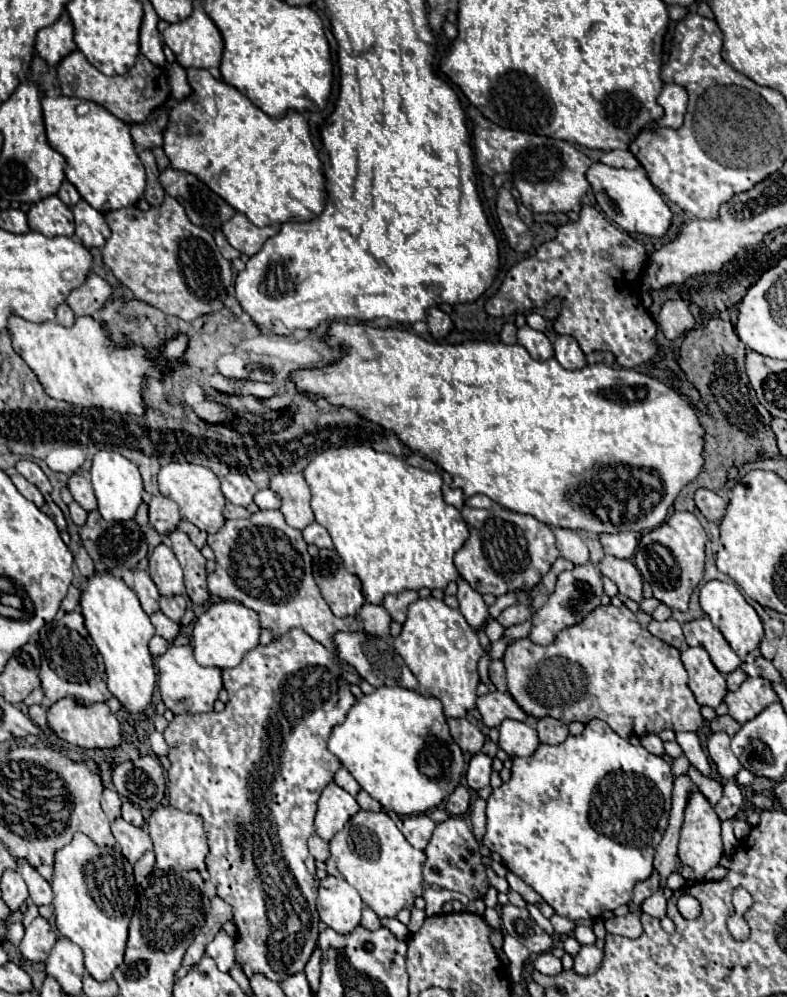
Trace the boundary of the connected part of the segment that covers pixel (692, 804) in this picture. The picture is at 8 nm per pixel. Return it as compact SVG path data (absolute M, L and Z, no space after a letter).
M694 791L688 799L686 807L686 817L682 825L682 835L680 835L680 845L678 845L678 857L684 865L692 869L694 881L704 881L704 875L718 865L722 857L722 839L720 839L720 819L714 811L714 807L708 803L708 799L700 793Z

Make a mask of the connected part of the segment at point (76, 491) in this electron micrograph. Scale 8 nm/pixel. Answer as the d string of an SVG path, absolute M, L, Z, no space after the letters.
M70 475L68 489L70 489L74 501L80 503L86 511L94 511L96 509L96 495L94 495L90 479L86 479L82 475Z

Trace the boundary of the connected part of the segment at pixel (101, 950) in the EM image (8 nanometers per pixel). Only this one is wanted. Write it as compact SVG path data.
M74 833L72 841L54 853L54 877L52 877L50 885L52 885L52 891L54 891L52 907L54 907L54 917L56 917L58 931L64 937L68 937L68 939L72 939L74 943L80 945L80 949L84 951L86 971L96 981L110 979L112 971L124 959L128 925L130 925L130 917L132 917L134 905L136 905L132 865L120 853L116 853L114 857L102 857L100 847L88 835Z

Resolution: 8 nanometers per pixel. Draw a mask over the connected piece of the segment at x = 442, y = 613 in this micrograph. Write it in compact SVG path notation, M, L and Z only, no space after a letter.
M434 597L418 599L408 607L408 619L402 633L394 639L394 649L418 679L418 691L438 695L446 717L466 717L476 707L478 661L486 653L478 641L476 631L466 623L458 609L450 609L444 601Z

